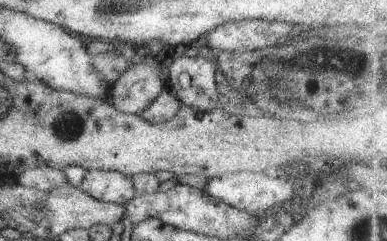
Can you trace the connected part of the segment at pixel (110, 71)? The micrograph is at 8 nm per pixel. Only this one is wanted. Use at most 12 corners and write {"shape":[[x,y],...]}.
{"shape":[[92,39],[91,63],[110,102],[111,89],[141,53],[133,43]]}

